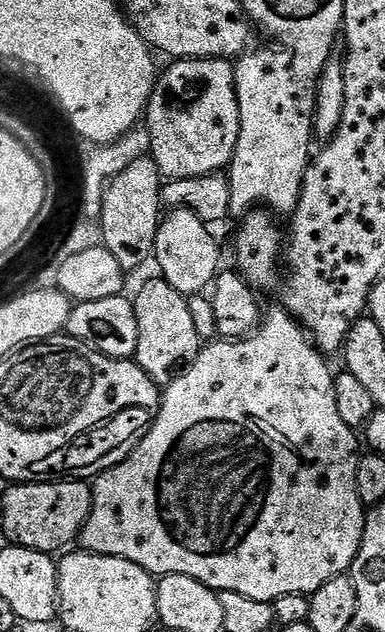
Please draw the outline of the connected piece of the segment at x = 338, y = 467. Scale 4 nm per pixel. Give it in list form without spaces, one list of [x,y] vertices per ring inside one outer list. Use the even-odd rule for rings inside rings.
[[[278,306],[270,316],[268,313],[262,319],[254,335],[246,336],[243,340],[218,339],[216,343],[206,343],[196,362],[164,389],[157,419],[143,439],[138,440],[136,448],[126,455],[123,462],[92,481],[93,509],[81,527],[80,547],[100,556],[114,556],[135,562],[157,578],[183,574],[203,582],[208,588],[214,588],[218,594],[234,592],[243,594],[243,598],[255,598],[255,602],[272,604],[274,600],[283,598],[283,594],[309,596],[319,590],[319,586],[331,582],[331,578],[346,575],[352,569],[357,551],[361,549],[367,508],[357,493],[358,433],[347,426],[347,422],[343,422],[335,406],[334,369],[329,369],[325,361],[328,359],[292,312]]]

